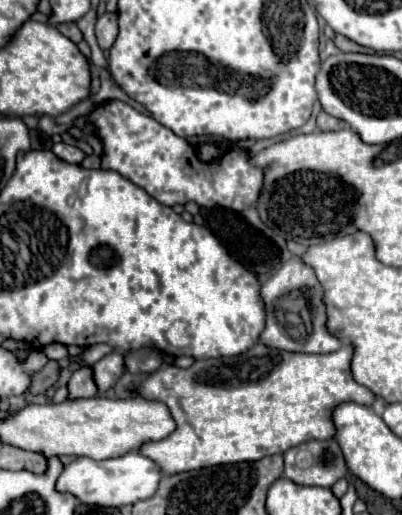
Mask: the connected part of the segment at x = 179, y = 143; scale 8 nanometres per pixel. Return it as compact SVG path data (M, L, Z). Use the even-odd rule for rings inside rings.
M108 100L96 106L88 120L96 126L104 146L102 168L122 174L164 206L196 202L204 208L220 206L238 212L252 206L258 198L262 170L248 164L244 150L228 150L218 160L202 162L184 138L120 100Z

